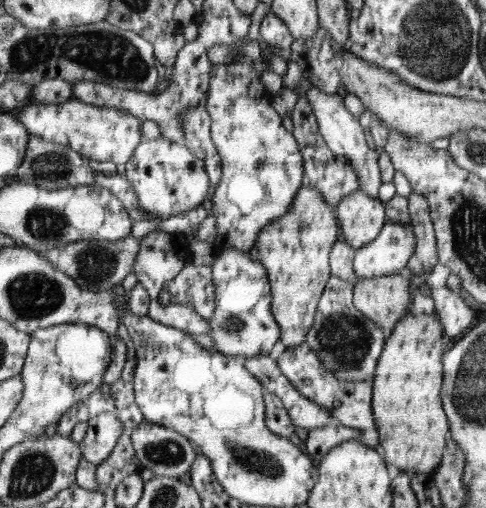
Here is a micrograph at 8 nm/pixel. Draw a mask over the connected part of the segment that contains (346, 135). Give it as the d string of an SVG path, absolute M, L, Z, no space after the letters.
M312 84L307 93L308 101L314 110L320 135L329 147L329 150L346 158L346 162L354 168L358 176L358 190L370 194L371 198L378 199L378 188L382 184L380 169L378 168L378 153L368 148L366 134L360 128L360 122L350 112L346 112L342 96L329 96L317 90Z

